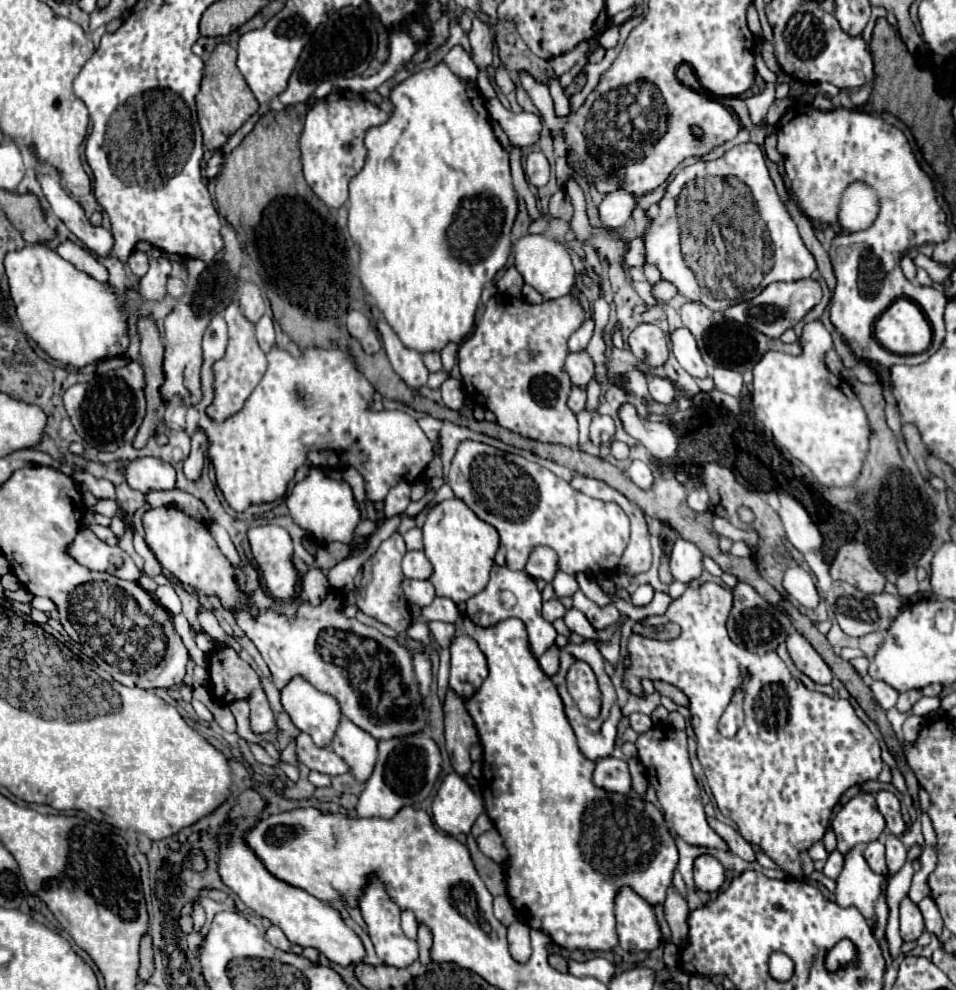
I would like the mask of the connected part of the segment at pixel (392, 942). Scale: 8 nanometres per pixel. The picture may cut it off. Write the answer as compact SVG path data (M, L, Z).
M377 874L367 876L367 884L365 884L363 894L359 898L359 910L363 914L363 920L367 922L367 932L369 932L373 946L375 946L375 952L385 964L395 966L395 968L403 968L419 958L417 942L409 940L403 934L401 924L399 924L401 910L399 910L399 906L395 906L395 902L391 902L391 896L387 894L387 886L383 886L383 880Z

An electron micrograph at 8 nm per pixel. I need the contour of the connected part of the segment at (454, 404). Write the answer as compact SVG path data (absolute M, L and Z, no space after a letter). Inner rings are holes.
M447 378L447 380L441 384L441 394L443 394L445 406L449 406L451 410L459 410L459 408L463 406L465 392L463 392L463 386L461 386L459 380Z

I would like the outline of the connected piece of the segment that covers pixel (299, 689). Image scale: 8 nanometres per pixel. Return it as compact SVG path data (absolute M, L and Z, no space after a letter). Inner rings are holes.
M297 674L281 690L281 704L291 722L301 732L309 734L317 746L327 746L331 742L341 720L341 710L335 698L315 690L311 682Z

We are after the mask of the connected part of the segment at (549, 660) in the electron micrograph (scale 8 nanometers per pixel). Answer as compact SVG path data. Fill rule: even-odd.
M551 646L543 656L539 656L539 664L547 676L557 674L559 672L559 650L557 650L557 646Z

